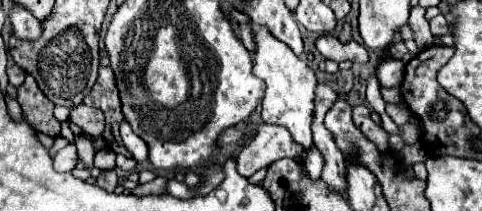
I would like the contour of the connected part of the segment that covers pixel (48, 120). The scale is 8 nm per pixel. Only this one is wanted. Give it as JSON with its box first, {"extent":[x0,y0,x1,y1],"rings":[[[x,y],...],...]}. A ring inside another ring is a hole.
{"extent":[17,73,61,137],"rings":[[[29,73],[25,77],[25,83],[17,91],[19,91],[17,101],[23,109],[25,121],[33,129],[47,133],[51,137],[57,137],[61,123],[53,117],[53,103],[49,103],[49,99],[45,99],[45,95],[41,95],[35,79]]]}

